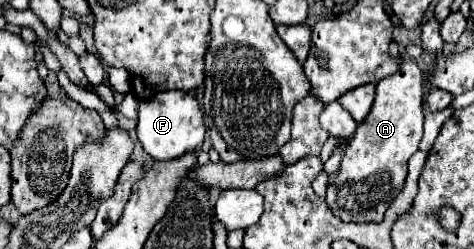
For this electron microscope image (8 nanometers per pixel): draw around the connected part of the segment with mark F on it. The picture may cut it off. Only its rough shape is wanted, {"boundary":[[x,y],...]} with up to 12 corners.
{"boundary":[[195,96],[141,100],[137,136],[153,160],[195,152],[205,138]]}

